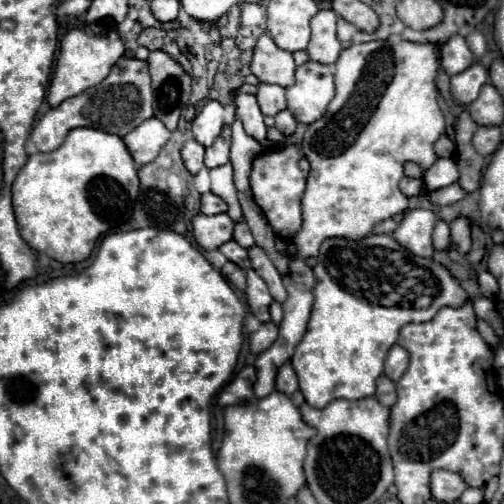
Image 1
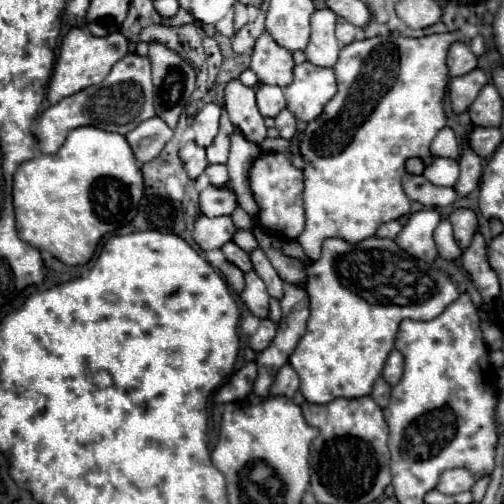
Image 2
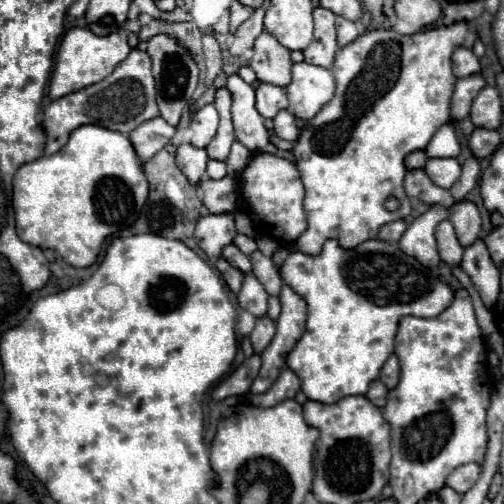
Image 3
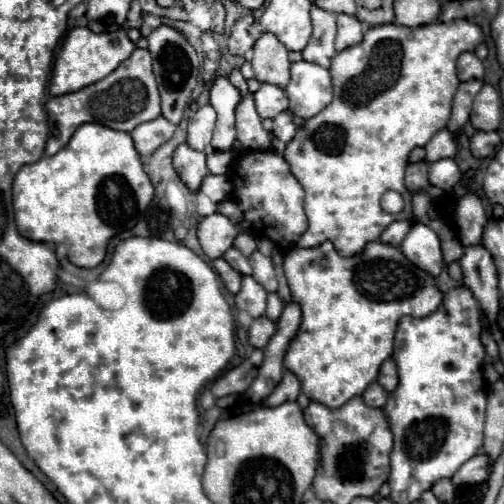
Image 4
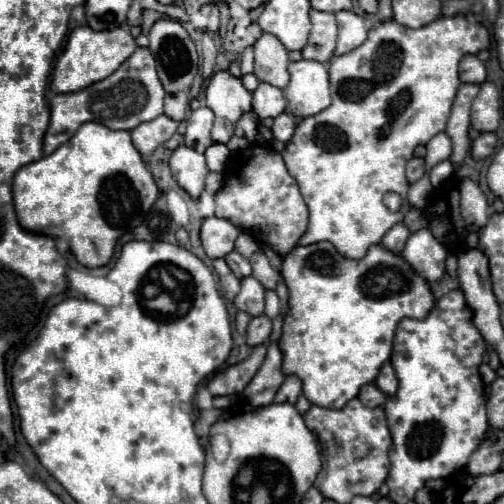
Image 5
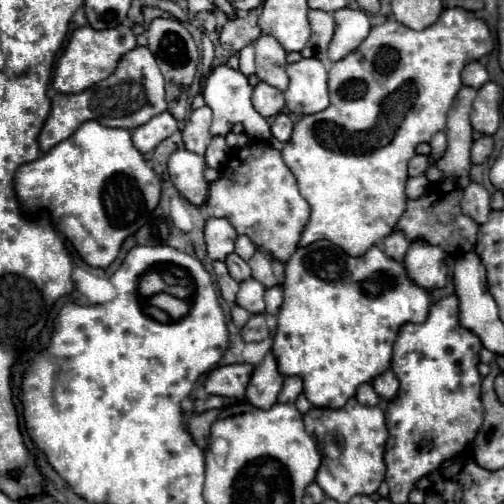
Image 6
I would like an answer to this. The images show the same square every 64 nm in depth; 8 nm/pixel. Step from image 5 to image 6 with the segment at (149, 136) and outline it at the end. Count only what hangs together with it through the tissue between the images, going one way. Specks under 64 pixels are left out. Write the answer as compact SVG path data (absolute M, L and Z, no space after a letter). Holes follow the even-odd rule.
M162 112L154 116L148 124L132 130L132 142L142 152L152 152L162 140L172 136L178 130L178 120L170 112Z

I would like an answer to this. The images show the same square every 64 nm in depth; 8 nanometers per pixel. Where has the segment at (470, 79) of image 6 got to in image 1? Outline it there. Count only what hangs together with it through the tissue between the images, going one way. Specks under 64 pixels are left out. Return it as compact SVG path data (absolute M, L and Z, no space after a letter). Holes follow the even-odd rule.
M456 34L456 36L448 38L442 44L440 62L442 62L442 68L446 70L446 74L448 76L454 76L454 74L460 74L460 72L468 70L476 62L476 58L470 52L466 40L460 34Z

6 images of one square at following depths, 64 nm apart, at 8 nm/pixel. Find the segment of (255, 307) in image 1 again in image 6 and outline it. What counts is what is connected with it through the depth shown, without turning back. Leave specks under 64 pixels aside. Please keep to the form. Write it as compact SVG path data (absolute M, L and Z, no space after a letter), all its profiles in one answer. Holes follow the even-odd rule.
M248 278L248 280L240 282L240 292L236 296L236 304L246 308L250 314L260 314L260 312L264 312L264 290L266 288L258 280Z

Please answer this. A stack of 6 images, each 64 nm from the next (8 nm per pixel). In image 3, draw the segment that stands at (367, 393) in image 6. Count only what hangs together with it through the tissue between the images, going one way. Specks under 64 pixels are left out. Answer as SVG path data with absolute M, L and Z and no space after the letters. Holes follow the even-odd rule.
M374 380L370 384L370 390L366 392L366 398L372 400L372 404L376 404L376 406L384 406L386 404L386 394L388 394L388 388L380 380Z

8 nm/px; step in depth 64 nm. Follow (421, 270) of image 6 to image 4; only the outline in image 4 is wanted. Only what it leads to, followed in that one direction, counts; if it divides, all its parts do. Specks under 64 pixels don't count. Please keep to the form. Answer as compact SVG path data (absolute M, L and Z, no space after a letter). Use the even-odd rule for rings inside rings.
M420 222L410 228L400 250L404 252L404 256L408 256L408 260L412 260L412 264L424 268L430 276L438 276L444 268L444 256L438 236Z

